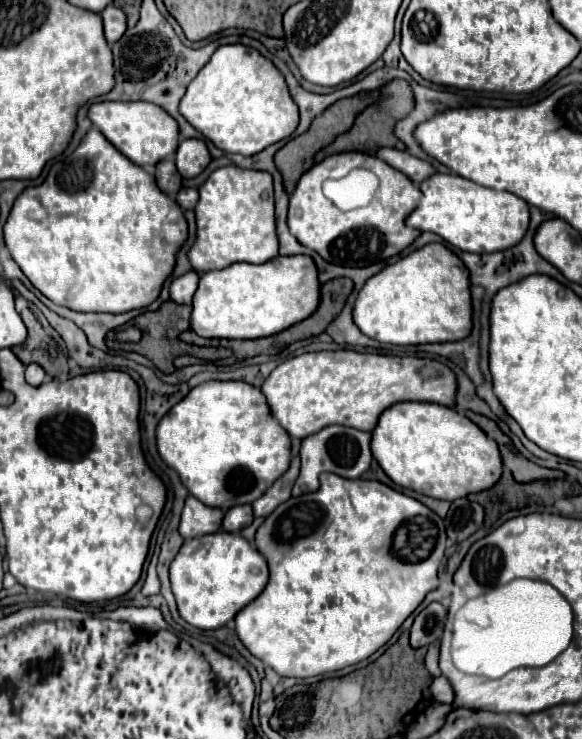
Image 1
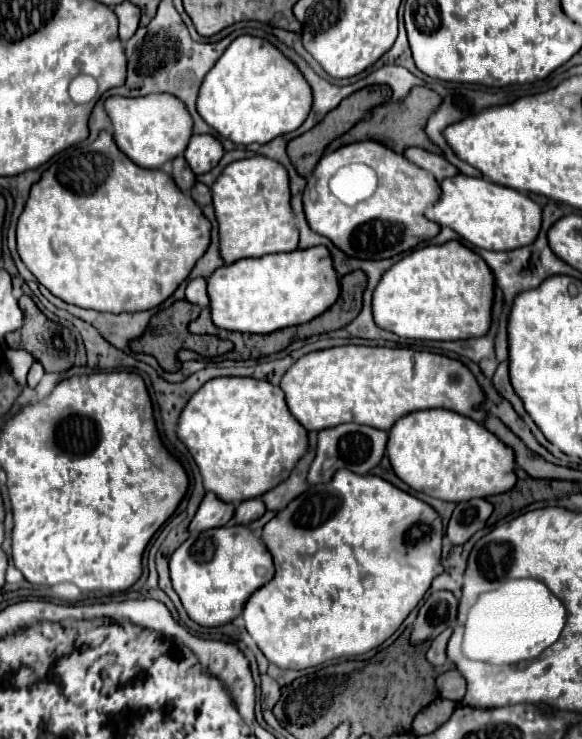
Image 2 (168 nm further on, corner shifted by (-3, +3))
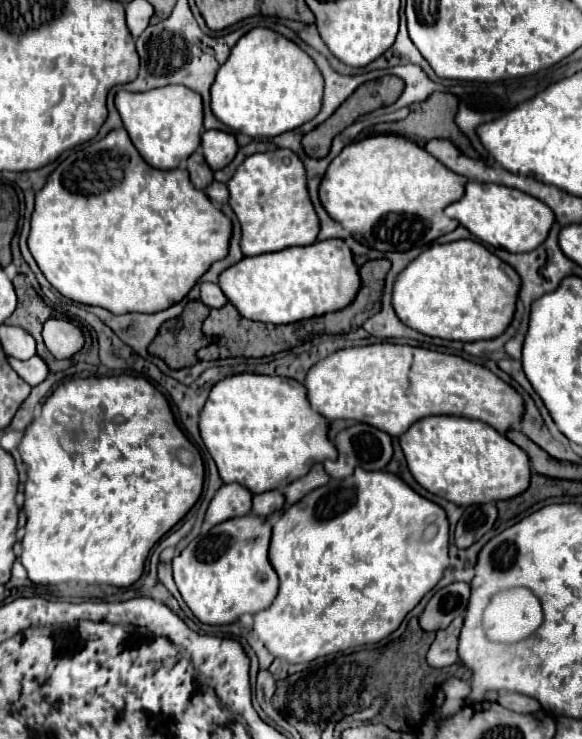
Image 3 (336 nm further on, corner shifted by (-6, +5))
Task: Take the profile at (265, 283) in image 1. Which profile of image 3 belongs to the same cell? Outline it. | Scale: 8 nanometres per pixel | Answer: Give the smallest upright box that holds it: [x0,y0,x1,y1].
[218,239,358,325]

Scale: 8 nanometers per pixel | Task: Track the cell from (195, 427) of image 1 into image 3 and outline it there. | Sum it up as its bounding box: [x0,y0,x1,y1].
[198,373,336,493]

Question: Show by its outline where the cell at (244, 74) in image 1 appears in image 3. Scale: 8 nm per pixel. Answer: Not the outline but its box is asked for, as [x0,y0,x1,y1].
[210,27,324,137]

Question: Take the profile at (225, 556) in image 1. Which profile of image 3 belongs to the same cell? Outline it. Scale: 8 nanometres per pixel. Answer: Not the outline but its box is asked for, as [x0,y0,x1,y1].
[174,515,278,625]

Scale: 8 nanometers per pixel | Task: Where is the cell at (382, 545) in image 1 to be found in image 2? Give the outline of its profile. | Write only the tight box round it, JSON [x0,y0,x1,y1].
[243,471,443,669]

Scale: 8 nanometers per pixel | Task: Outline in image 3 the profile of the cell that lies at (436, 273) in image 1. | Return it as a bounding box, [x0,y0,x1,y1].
[392,239,518,341]

